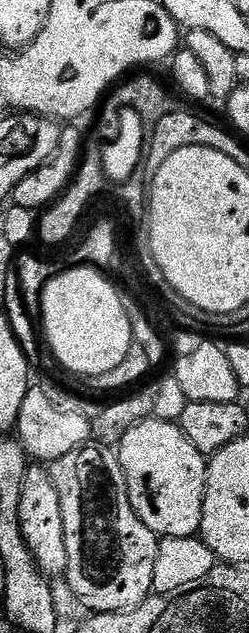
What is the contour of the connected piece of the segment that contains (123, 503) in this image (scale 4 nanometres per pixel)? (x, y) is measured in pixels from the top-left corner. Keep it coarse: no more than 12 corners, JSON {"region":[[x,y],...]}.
{"region":[[118,452],[49,468],[64,576],[87,612],[154,590],[160,536],[132,509]]}

